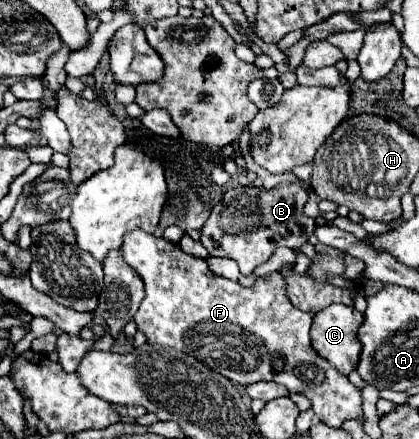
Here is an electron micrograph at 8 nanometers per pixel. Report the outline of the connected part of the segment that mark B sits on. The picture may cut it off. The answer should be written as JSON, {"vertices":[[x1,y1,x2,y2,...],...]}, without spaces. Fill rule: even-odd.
{"vertices":[[278,184,272,190,244,186,228,190,212,208,210,218,202,228,200,242,210,252,210,256,232,258,238,262,240,272,250,276,256,266,264,264,272,256,274,248,300,248,308,242,316,222,302,212,306,198,306,190,300,184]]}

